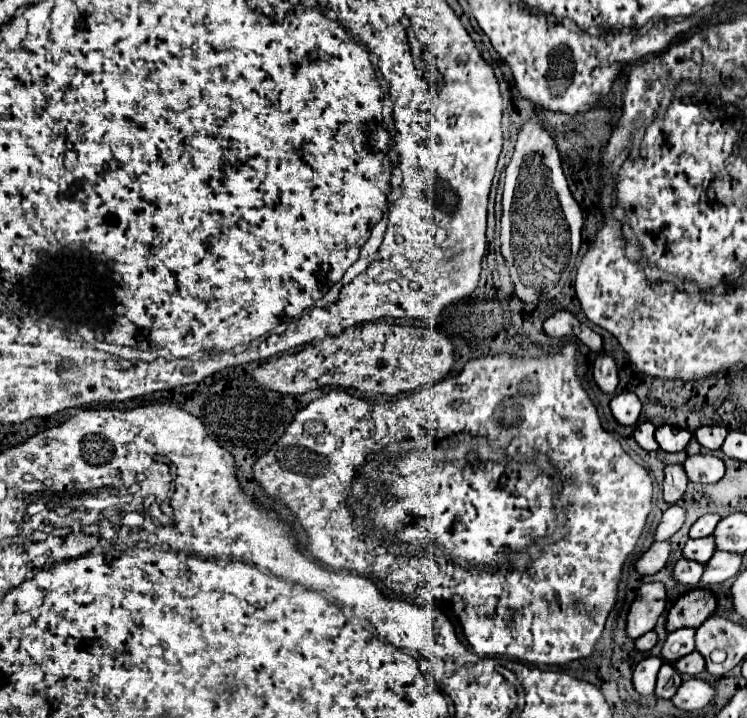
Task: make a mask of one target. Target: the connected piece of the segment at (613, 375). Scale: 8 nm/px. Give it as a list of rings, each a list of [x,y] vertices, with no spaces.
[[[599,354],[597,360],[595,360],[595,364],[593,364],[593,378],[595,378],[597,386],[599,386],[605,394],[613,394],[615,388],[617,388],[617,382],[619,382],[615,360],[613,360],[611,356]]]

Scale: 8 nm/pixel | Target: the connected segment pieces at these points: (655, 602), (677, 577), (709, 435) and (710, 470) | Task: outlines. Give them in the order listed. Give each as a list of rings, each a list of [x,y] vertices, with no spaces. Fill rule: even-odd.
[[[661,582],[641,584],[635,600],[629,606],[627,628],[625,628],[627,636],[635,640],[645,632],[653,630],[657,618],[665,610],[665,600],[667,600],[667,592]]]
[[[679,560],[673,568],[673,580],[679,584],[687,584],[687,586],[695,586],[701,580],[703,574],[703,564],[695,564],[693,560]]]
[[[703,426],[695,432],[697,442],[709,450],[719,450],[725,436],[727,436],[727,430],[721,426]]]
[[[697,454],[697,456],[689,456],[685,460],[683,470],[691,482],[713,484],[719,478],[723,478],[725,464],[721,458],[717,458],[713,454]]]

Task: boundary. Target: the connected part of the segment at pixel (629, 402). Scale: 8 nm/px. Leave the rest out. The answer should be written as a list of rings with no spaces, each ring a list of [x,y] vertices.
[[[623,392],[623,394],[613,396],[609,406],[611,406],[613,418],[623,426],[631,426],[631,424],[635,424],[639,420],[641,402],[633,392]]]

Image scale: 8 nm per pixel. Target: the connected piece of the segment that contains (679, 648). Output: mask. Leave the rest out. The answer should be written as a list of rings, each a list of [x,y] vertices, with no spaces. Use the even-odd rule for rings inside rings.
[[[681,628],[681,630],[667,634],[663,648],[661,648],[661,656],[663,656],[663,660],[671,662],[671,660],[679,660],[679,658],[687,656],[693,650],[695,650],[695,630]]]

